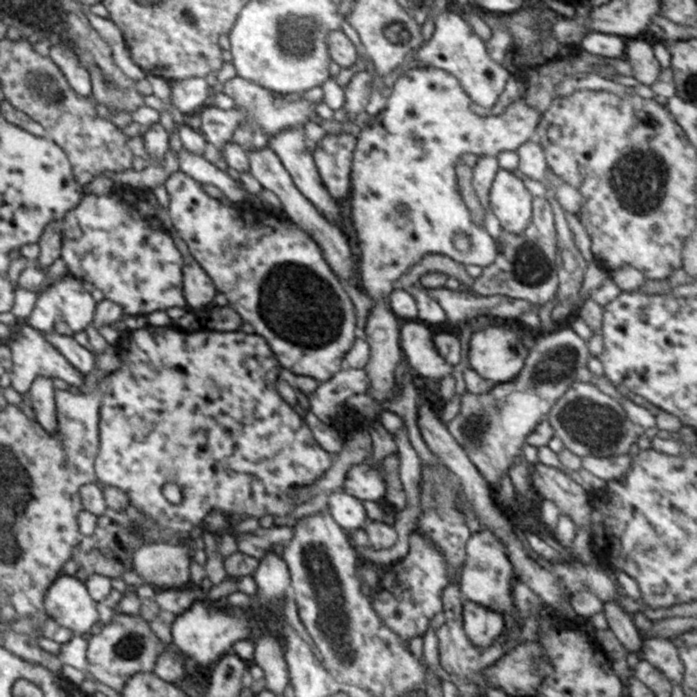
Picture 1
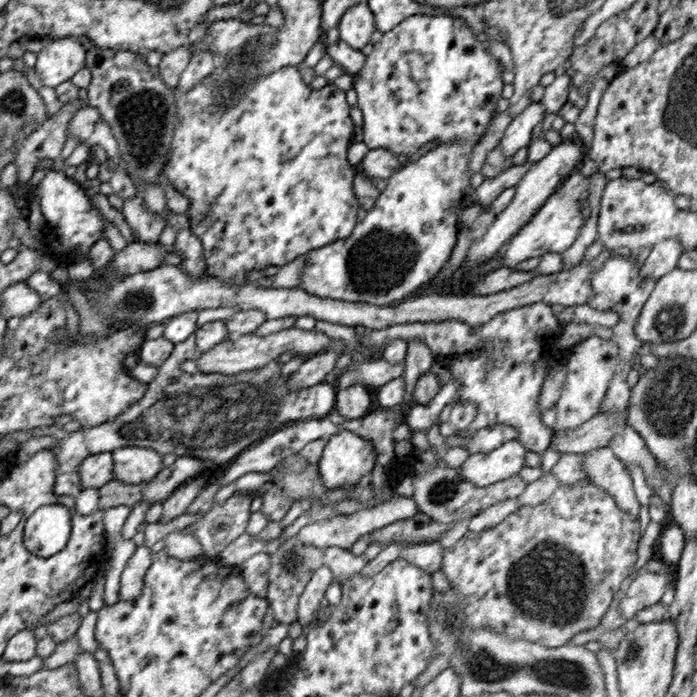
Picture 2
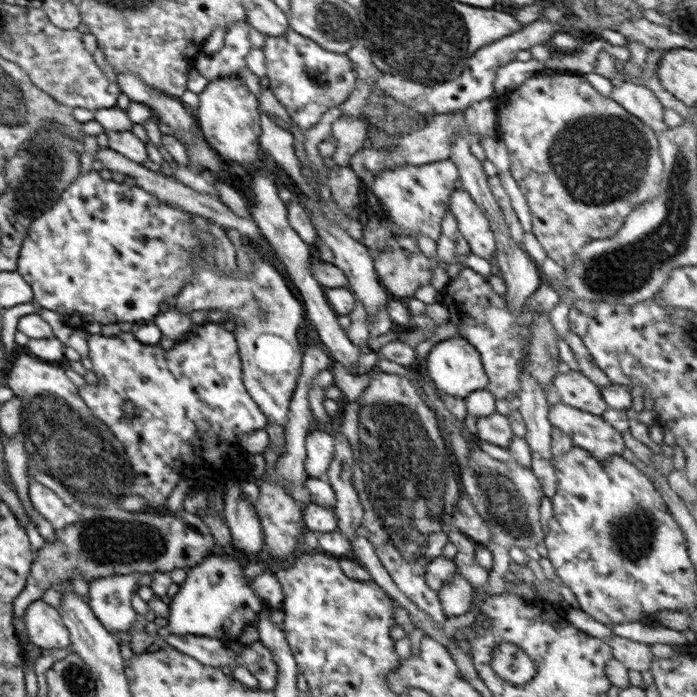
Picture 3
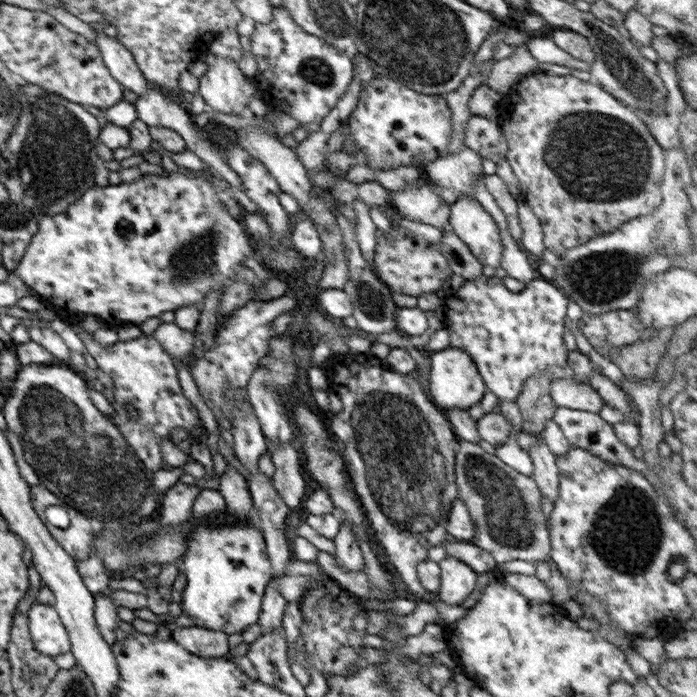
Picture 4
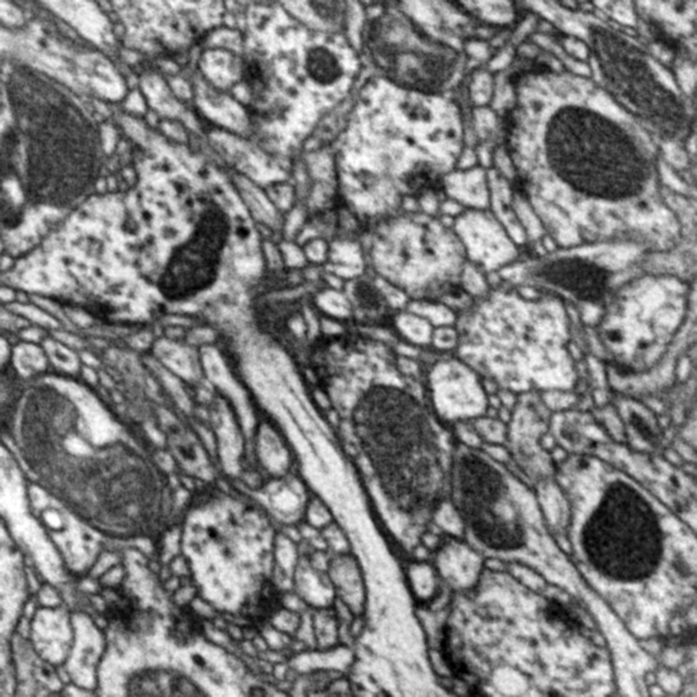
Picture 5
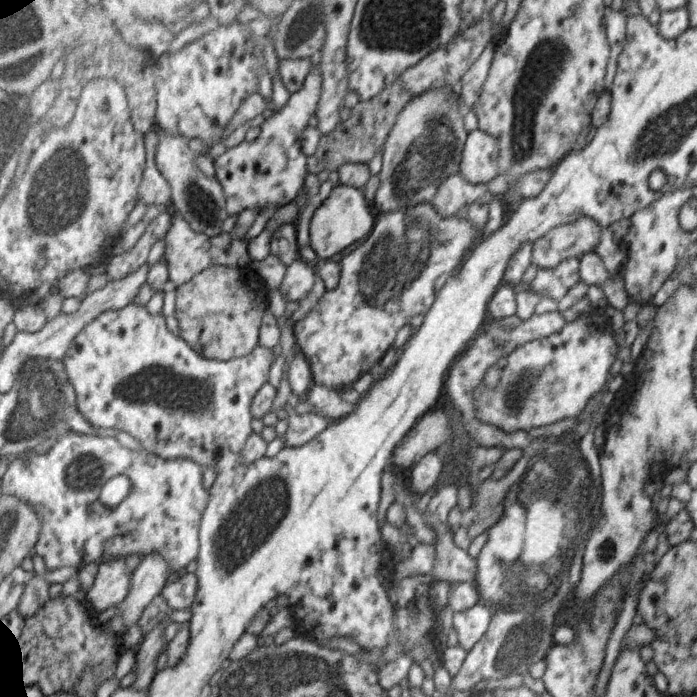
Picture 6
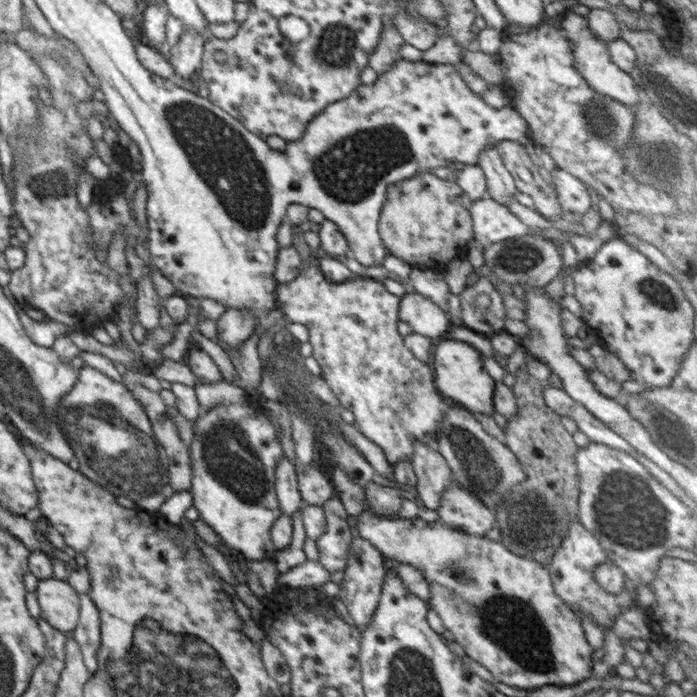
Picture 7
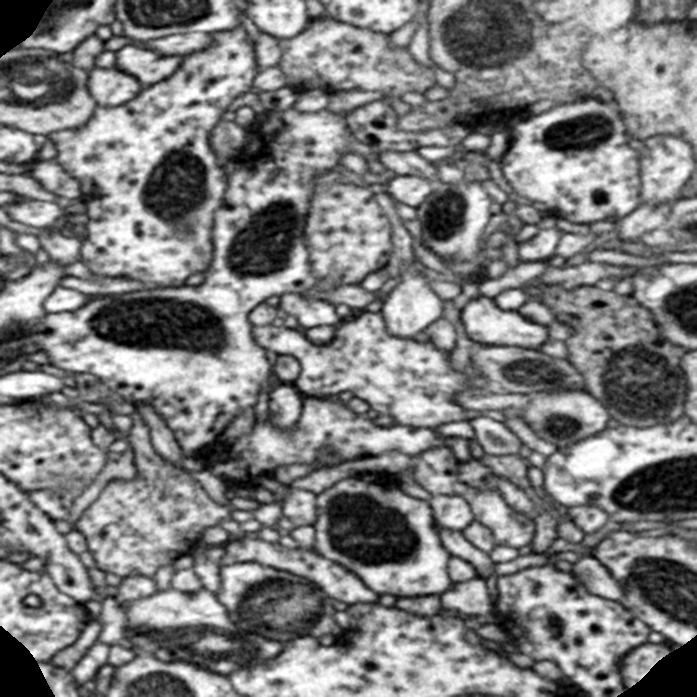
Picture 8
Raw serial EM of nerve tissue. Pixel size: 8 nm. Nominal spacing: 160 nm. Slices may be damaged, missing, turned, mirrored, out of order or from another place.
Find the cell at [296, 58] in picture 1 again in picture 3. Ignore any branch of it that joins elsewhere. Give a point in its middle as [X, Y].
[230, 61]

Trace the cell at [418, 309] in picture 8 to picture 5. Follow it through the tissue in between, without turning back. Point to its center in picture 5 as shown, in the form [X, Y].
[415, 330]

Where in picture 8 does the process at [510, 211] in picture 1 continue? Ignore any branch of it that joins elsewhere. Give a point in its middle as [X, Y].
[413, 190]

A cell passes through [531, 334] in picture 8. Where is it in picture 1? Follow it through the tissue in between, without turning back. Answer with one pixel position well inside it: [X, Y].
[497, 354]

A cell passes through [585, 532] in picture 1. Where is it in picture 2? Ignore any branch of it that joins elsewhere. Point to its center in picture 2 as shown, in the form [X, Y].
[215, 531]

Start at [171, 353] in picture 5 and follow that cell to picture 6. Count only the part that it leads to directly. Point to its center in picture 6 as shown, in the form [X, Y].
[424, 473]

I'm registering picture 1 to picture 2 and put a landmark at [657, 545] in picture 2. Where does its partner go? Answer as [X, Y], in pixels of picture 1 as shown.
[612, 61]

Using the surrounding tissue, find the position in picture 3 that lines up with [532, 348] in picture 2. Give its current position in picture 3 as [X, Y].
[360, 165]

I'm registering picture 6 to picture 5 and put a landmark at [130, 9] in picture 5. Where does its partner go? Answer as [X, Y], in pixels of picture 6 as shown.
[107, 674]

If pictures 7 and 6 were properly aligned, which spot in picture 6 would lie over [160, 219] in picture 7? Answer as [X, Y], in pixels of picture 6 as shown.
[321, 558]

